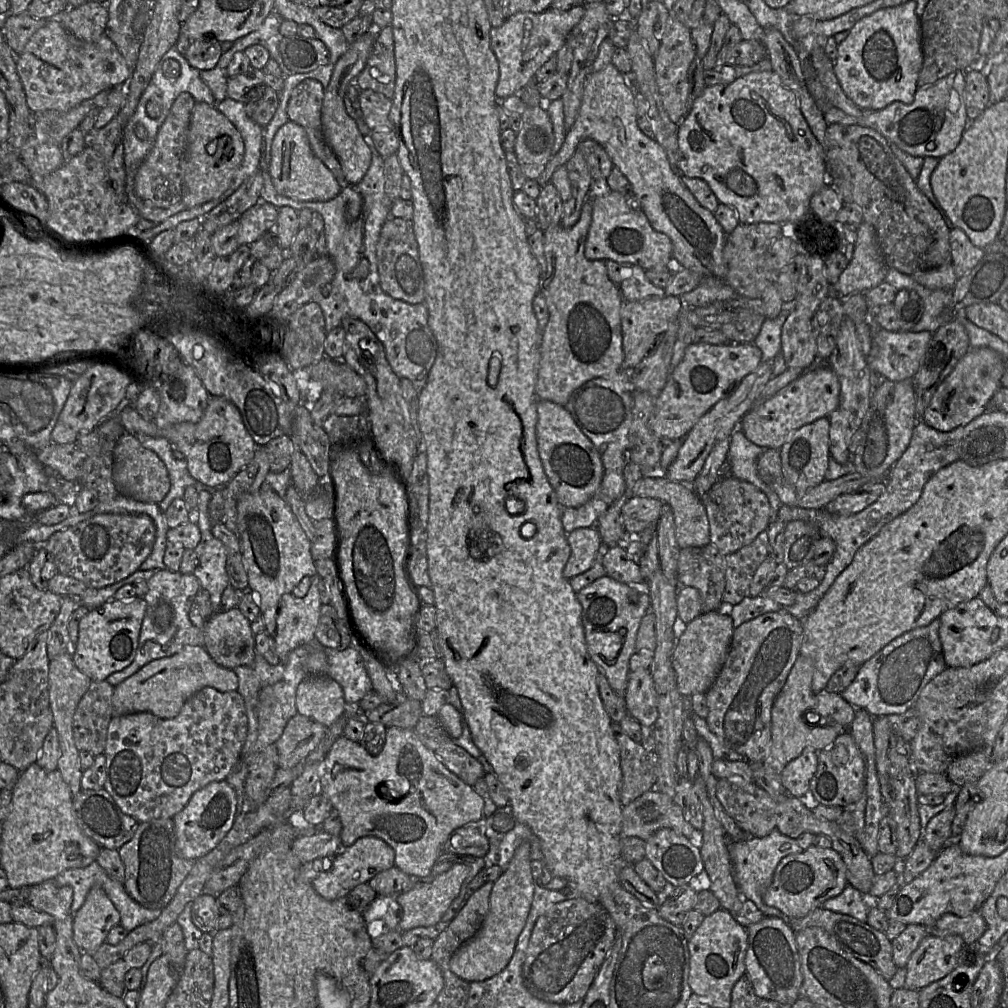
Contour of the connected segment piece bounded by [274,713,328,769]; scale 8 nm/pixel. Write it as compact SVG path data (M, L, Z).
M297 713L287 722L280 738L274 743L278 752L278 767L288 769L301 763L317 749L328 728Z

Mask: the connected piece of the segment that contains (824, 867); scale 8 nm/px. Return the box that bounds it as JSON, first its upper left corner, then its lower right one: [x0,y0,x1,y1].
[763,845,847,918]

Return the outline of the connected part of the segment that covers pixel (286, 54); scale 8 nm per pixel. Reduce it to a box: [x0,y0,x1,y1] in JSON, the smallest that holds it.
[279,34,329,76]

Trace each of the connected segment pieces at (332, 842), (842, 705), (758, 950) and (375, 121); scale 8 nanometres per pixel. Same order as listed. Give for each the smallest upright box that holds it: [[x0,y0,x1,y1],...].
[[292,829,342,864],[803,689,856,732],[745,916,803,1005],[359,89,394,130]]

